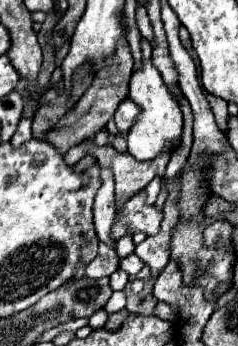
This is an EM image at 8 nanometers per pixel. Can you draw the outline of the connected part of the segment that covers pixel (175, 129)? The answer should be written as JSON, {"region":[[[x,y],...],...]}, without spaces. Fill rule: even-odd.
{"region":[[[142,38],[140,46],[142,46],[144,66],[142,66],[142,70],[132,74],[128,98],[142,108],[142,114],[138,116],[136,124],[130,128],[126,140],[128,140],[128,152],[136,160],[144,162],[144,160],[156,158],[162,150],[172,150],[172,142],[180,140],[180,134],[182,134],[182,112],[180,112],[178,102],[172,98],[172,94],[164,86],[160,72],[150,64],[150,54],[152,54],[150,42],[146,38]]]}

